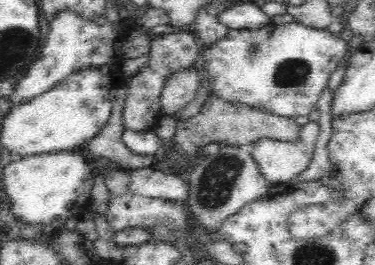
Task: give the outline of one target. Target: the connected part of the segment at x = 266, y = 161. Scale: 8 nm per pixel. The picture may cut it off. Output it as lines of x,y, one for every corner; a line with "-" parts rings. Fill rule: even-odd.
307,122
299,126
299,136
295,140
259,138
247,148
269,183
287,184
293,176
307,168
313,158
317,134
319,124

